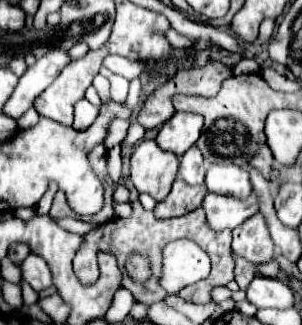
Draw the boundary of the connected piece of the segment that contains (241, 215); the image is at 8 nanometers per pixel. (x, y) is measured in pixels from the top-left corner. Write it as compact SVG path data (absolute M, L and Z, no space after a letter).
M208 190L202 200L202 208L206 210L210 228L214 230L236 228L258 212L258 192L252 190L252 194L246 200L238 200L238 198L222 198Z

